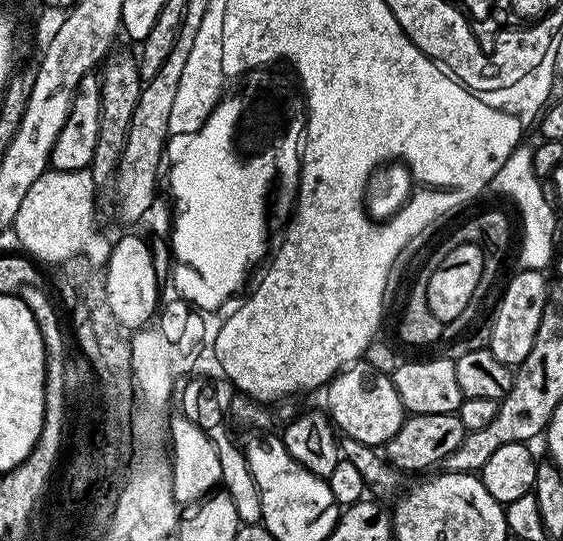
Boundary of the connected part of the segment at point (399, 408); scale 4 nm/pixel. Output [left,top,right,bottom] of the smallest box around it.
[324,363,407,446]

